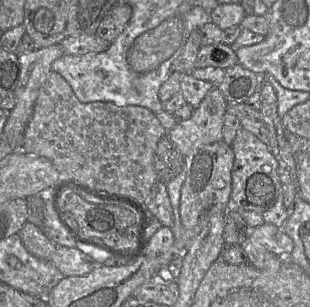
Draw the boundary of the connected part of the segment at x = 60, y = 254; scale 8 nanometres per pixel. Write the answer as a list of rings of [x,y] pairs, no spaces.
[[[57,246],[51,257],[51,262],[64,275],[84,276],[95,268],[103,266],[103,263],[97,262],[91,256],[85,254],[78,248]]]

